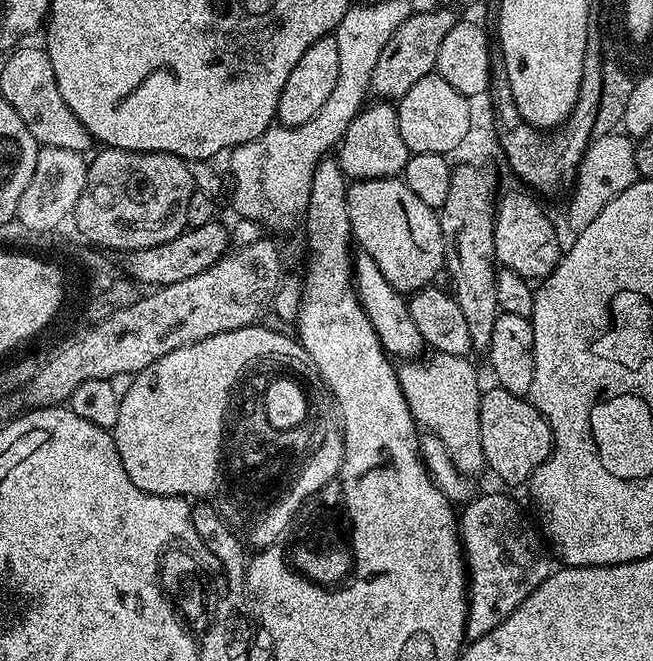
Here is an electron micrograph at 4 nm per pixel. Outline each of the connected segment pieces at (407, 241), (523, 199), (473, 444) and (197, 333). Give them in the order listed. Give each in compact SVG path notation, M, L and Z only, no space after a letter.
M389 178L387 180L358 180L349 183L346 206L350 214L352 239L374 262L378 262L378 270L386 274L386 282L394 286L401 294L419 292L421 288L429 287L432 280L445 267L444 239L440 229L440 218L437 209L426 206L406 186L403 179Z
M508 192L505 196L503 193L499 197L494 226L494 250L497 261L507 271L516 272L525 278L543 278L549 276L560 261L562 244L560 248L556 228L539 204L541 201L535 195L524 192Z
M432 352L427 358L401 363L398 368L402 394L406 394L417 425L441 440L454 466L468 478L475 472L483 473L486 468L478 427L482 383L470 361L468 356Z
M261 238L237 247L210 266L210 270L149 291L152 293L148 297L139 298L100 324L89 327L85 336L62 345L53 356L47 357L46 367L26 387L29 405L37 408L63 405L82 382L127 377L146 370L150 362L158 362L170 350L255 324L264 308L266 312L271 305L272 296L284 279L284 260L274 241Z

